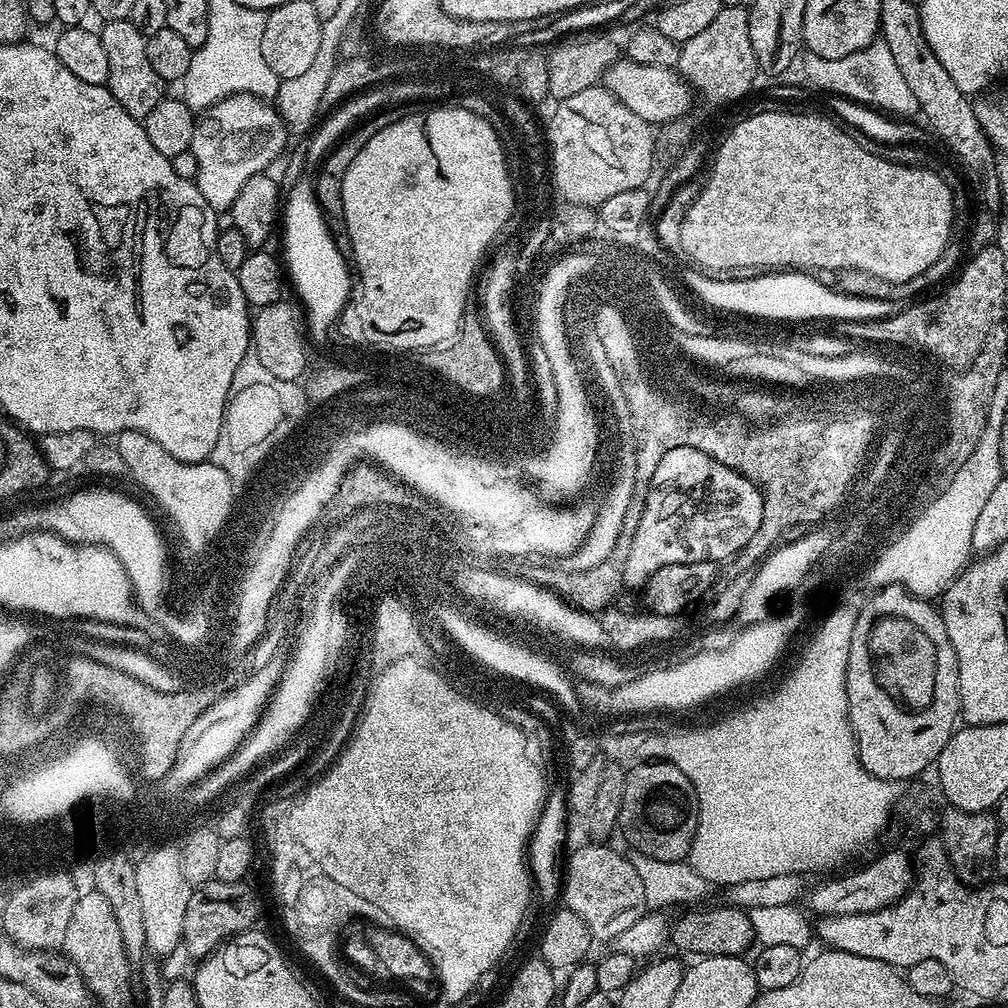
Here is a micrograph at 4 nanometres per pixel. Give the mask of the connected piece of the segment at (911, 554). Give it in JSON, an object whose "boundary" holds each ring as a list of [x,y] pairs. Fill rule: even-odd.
{"boundary":[[[988,424],[988,432],[984,432],[984,440],[980,440],[976,456],[972,456],[972,460],[960,468],[956,484],[950,485],[926,509],[924,516],[912,524],[908,536],[904,536],[896,548],[888,548],[888,552],[884,552],[884,560],[880,560],[876,577],[883,579],[889,575],[901,583],[901,588],[921,598],[943,596],[945,589],[954,583],[973,559],[974,525],[978,523],[978,514],[982,514],[982,506],[986,506],[986,501],[1000,479],[1000,437],[996,435],[996,428]]]}

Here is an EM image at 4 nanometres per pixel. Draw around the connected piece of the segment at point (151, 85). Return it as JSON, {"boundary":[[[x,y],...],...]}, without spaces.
{"boundary":[[[131,19],[107,21],[103,25],[104,29],[99,29],[98,35],[102,46],[106,46],[106,54],[110,58],[109,79],[112,95],[130,115],[145,118],[161,100],[165,99],[166,84],[150,64],[145,33],[140,33],[132,23]]]}

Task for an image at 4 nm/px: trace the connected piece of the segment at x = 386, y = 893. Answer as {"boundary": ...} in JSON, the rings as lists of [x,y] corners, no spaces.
{"boundary":[[[404,660],[396,667],[389,668],[388,672],[384,672],[383,677],[376,683],[371,699],[368,700],[368,705],[366,705],[366,710],[358,714],[350,738],[344,747],[340,749],[334,763],[323,775],[324,782],[308,792],[308,800],[300,800],[300,808],[296,808],[296,816],[292,816],[292,820],[296,820],[296,832],[300,832],[300,840],[304,840],[304,844],[308,844],[308,852],[312,852],[312,856],[316,856],[316,860],[320,860],[320,864],[324,864],[324,868],[328,868],[328,872],[332,872],[332,876],[336,876],[336,880],[344,880],[344,884],[348,884],[348,888],[356,888],[356,892],[360,892],[360,896],[365,896],[366,899],[380,904],[380,908],[384,908],[384,912],[388,912],[388,916],[392,916],[392,920],[396,920],[396,929],[408,936],[417,947],[423,949],[425,955],[432,961],[435,979],[437,981],[440,979],[438,992],[448,996],[448,1000],[459,1000],[460,996],[468,991],[468,988],[477,984],[476,978],[480,975],[480,972],[486,974],[493,971],[497,967],[495,964],[507,954],[508,949],[516,944],[512,934],[516,932],[517,923],[521,921],[521,913],[524,912],[526,899],[534,893],[534,881],[529,873],[529,865],[526,863],[526,853],[532,828],[540,816],[536,804],[544,804],[546,788],[540,785],[540,777],[536,775],[536,769],[532,768],[532,764],[529,764],[528,759],[524,756],[523,740],[520,739],[520,733],[516,732],[514,728],[508,727],[508,724],[505,724],[497,715],[491,715],[489,712],[477,708],[477,703],[468,703],[467,699],[460,699],[456,692],[448,691],[448,688],[445,688],[444,683],[441,683],[437,676],[433,676],[432,672],[428,672],[428,669],[424,669],[414,660]]]}

